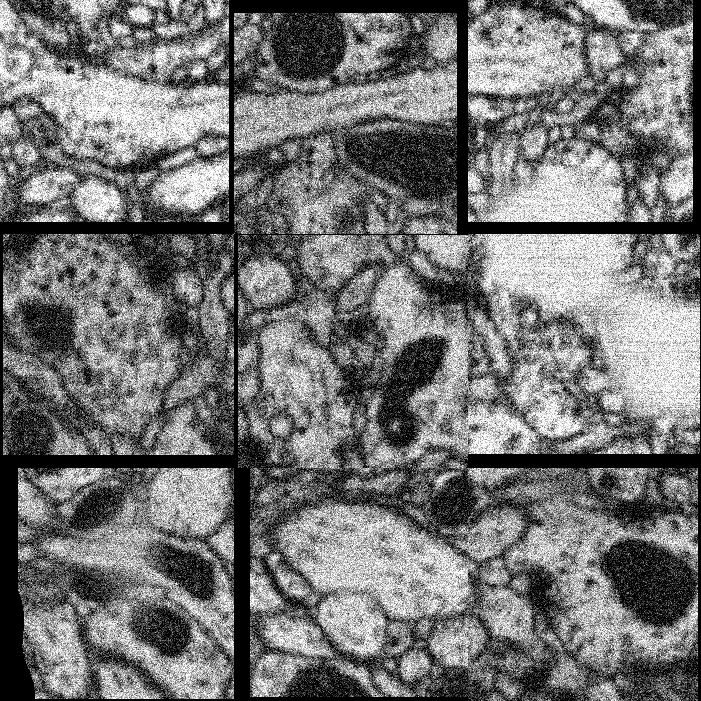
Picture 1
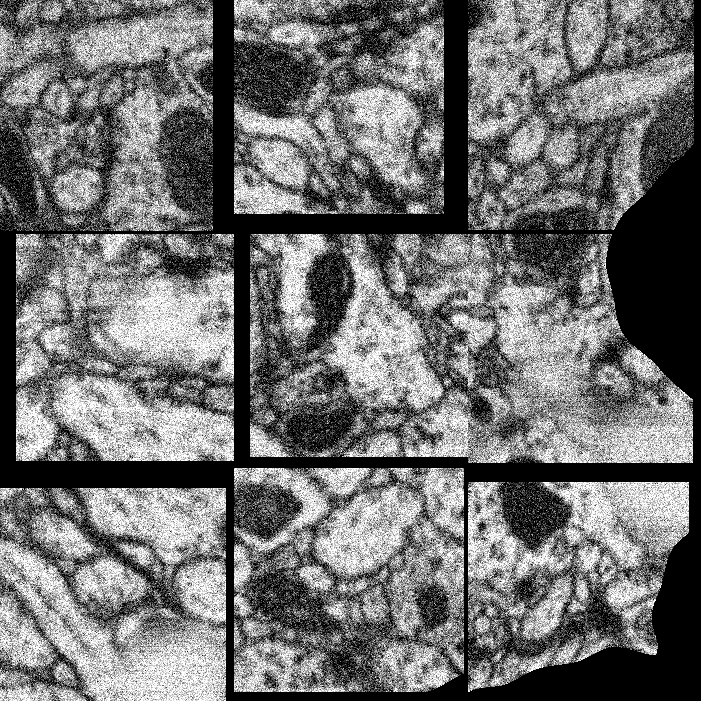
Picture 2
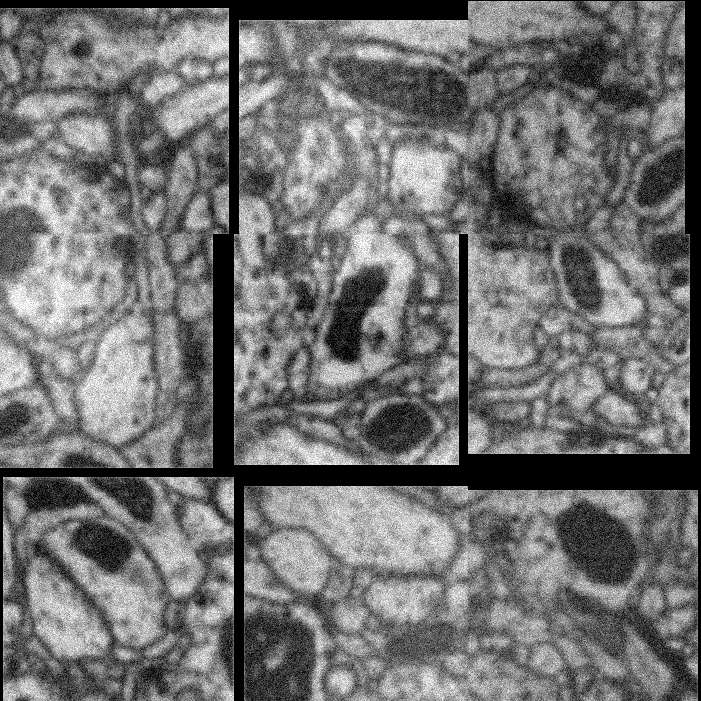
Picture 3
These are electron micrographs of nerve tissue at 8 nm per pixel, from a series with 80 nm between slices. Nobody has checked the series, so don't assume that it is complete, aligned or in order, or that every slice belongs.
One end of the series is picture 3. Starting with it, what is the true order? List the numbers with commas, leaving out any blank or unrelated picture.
3, 1, 2

